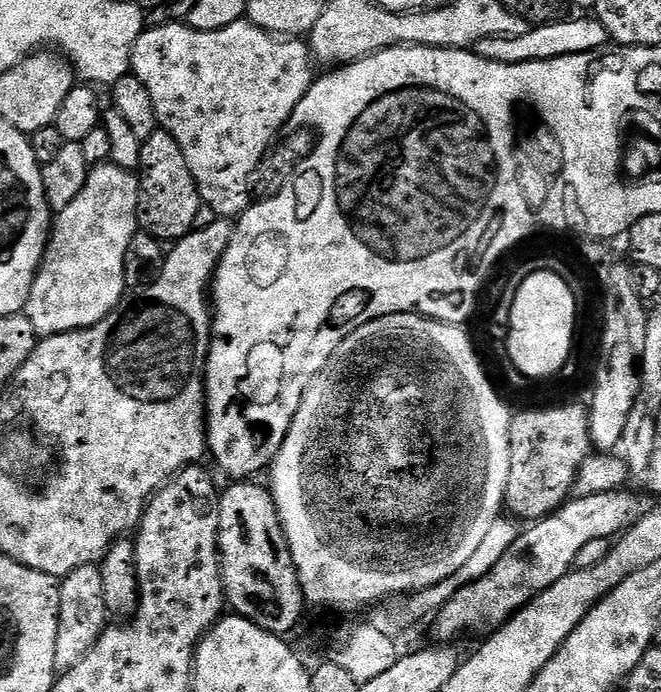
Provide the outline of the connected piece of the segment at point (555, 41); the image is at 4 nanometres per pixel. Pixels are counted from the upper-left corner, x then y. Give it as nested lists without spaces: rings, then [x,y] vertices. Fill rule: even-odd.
[[[584,14],[581,16],[584,16],[581,20],[565,18],[556,24],[542,25],[540,27],[532,26],[529,27],[526,34],[482,38],[476,41],[474,51],[478,58],[486,58],[503,64],[521,64],[522,62],[534,62],[535,60],[562,58],[570,54],[601,51],[609,43],[608,31],[604,29],[600,20],[593,18],[591,15]]]

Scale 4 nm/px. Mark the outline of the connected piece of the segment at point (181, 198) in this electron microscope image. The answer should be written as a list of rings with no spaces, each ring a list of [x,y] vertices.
[[[157,130],[141,143],[138,179],[140,193],[136,223],[143,231],[159,241],[177,241],[197,227],[196,219],[202,209],[200,188],[196,185],[194,174],[190,174],[190,166],[186,166],[186,154],[182,154],[182,146],[174,142],[171,134]]]

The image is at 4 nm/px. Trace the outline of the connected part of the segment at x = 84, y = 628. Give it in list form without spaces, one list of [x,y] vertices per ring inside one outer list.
[[[96,564],[78,566],[68,576],[59,581],[60,617],[58,618],[58,642],[54,642],[54,662],[57,673],[70,670],[70,666],[78,666],[86,654],[98,642],[104,633],[110,617],[102,602],[102,574]]]

